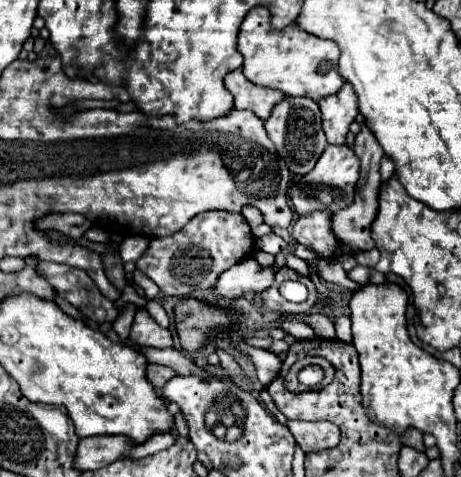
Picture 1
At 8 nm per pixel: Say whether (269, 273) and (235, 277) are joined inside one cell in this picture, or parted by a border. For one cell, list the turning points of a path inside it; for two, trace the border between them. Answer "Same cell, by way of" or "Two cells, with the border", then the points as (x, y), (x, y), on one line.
Same cell, by way of (266, 275)

